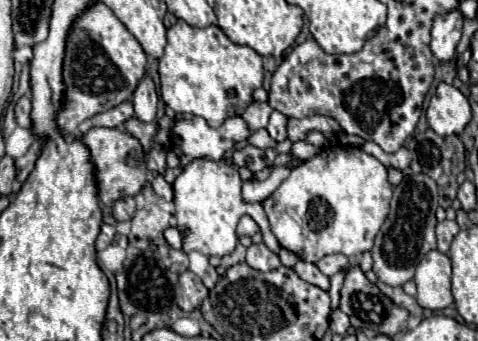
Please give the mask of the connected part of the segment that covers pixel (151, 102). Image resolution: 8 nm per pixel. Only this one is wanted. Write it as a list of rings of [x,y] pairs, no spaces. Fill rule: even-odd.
[[[144,77],[140,81],[140,85],[134,91],[132,97],[132,105],[134,105],[134,117],[142,123],[150,123],[156,117],[156,103],[158,103],[158,95],[154,89],[154,83],[150,77]]]

